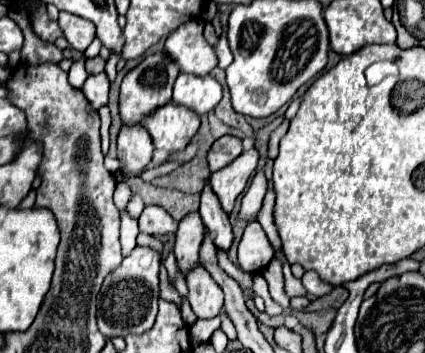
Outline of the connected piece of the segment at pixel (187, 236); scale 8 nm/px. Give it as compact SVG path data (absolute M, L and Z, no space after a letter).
M190 212L178 222L174 254L178 258L178 266L182 274L186 274L198 262L198 252L200 252L204 234L206 234L206 228L204 228L204 222L200 220L200 212Z

